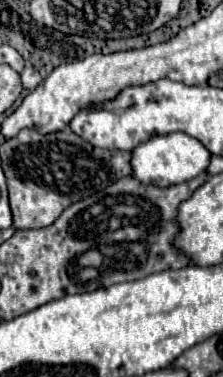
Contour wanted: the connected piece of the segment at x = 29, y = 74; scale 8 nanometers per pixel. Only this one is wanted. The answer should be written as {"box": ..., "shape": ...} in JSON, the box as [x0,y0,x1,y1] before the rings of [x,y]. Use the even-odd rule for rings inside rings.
{"box":[22,64,42,90],"shape":[[[26,64],[24,66],[24,70],[22,70],[22,82],[24,82],[24,88],[28,88],[28,90],[34,90],[40,82],[42,82],[42,76],[38,74],[38,70],[34,68],[34,66],[30,66],[30,64]]]}

